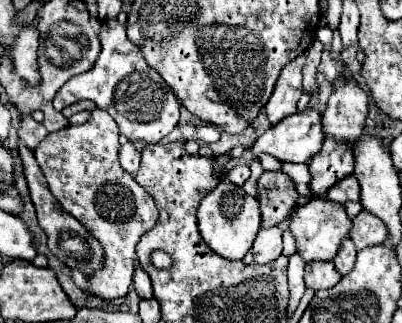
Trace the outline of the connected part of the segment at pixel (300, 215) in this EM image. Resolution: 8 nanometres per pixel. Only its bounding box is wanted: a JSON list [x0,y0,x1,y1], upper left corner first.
[289,198,353,262]

